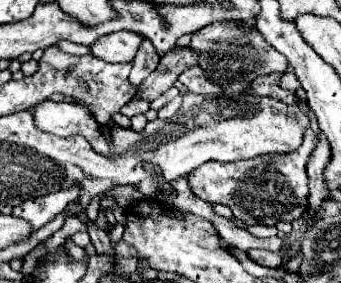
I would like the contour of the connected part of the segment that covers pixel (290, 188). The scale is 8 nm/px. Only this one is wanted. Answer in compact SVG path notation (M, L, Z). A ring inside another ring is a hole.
M307 127L303 131L303 143L297 151L285 155L261 155L249 161L219 163L209 161L187 175L191 191L207 201L227 205L235 219L241 219L245 225L277 225L279 221L295 221L307 209L307 159L313 151L315 131Z

